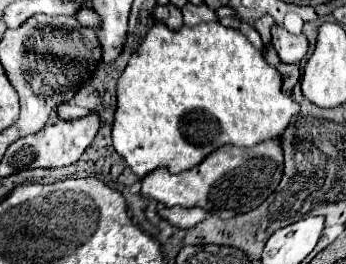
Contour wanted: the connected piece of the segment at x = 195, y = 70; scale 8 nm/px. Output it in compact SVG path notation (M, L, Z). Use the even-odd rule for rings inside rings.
M153 23L153 27L145 35L145 39L139 43L139 47L131 55L125 71L121 73L121 77L117 81L117 109L115 109L115 121L113 121L113 147L127 161L127 165L133 169L133 173L137 177L145 177L147 173L151 173L153 169L157 169L161 165L163 167L171 167L171 173L181 173L185 169L195 167L209 153L213 153L215 149L219 149L225 143L233 143L233 145L239 145L239 147L253 147L253 145L257 145L261 141L269 141L269 139L281 137L279 133L285 131L285 127L289 125L291 117L297 115L297 113L299 113L299 105L291 99L291 95L281 91L281 75L279 75L279 71L275 67L271 67L263 59L263 53L257 51L241 31L223 27L221 23L203 23L203 25L195 25L195 27L183 25L179 31L171 31L171 29L167 29L167 25Z

